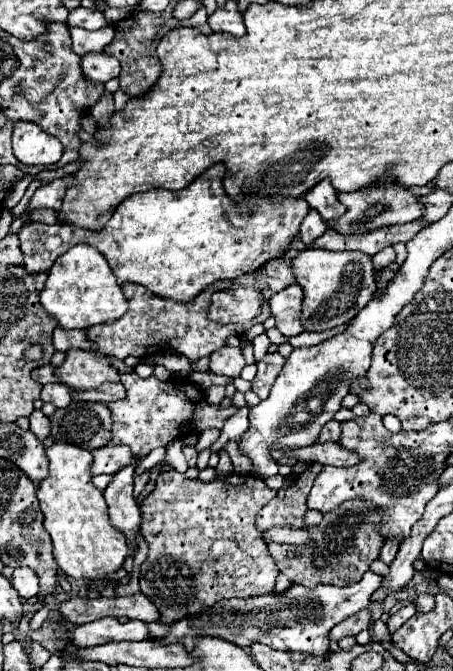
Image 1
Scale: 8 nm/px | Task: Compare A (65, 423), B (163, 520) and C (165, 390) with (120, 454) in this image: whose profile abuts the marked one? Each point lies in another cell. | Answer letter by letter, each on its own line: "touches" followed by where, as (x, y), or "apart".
A: touches (101, 446)
B: apart
C: touches (127, 448)

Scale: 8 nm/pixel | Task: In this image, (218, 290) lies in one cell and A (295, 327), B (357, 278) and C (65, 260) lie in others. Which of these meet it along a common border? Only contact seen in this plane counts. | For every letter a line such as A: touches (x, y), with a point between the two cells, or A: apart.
A: touches (275, 293)
B: touches (292, 271)
C: touches (121, 315)

